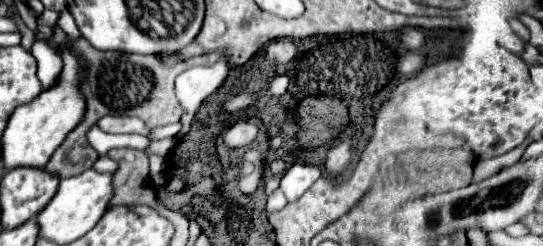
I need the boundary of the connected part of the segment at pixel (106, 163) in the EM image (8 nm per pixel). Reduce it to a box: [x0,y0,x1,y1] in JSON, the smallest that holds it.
[94,155,118,173]

